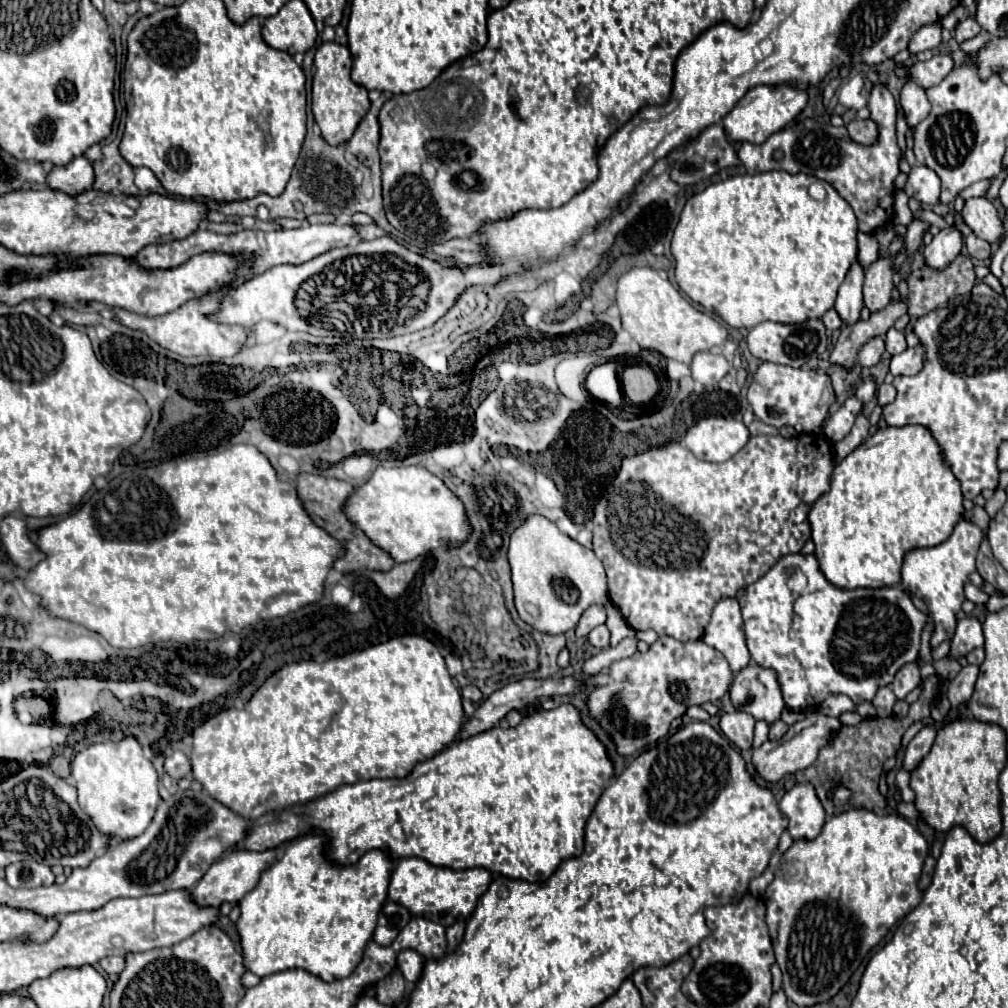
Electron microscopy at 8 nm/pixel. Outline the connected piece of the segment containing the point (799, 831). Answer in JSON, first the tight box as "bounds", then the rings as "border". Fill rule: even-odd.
{"bounds":[779,785,825,841],"border":[[[793,785],[781,799],[779,809],[787,819],[787,831],[793,841],[813,841],[825,825],[825,811],[813,785]]]}

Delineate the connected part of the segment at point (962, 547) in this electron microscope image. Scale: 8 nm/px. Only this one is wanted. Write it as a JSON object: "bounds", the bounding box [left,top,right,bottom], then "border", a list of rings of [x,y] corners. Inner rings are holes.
{"bounds":[901,519,983,649],"border":[[[961,519],[955,525],[951,537],[941,545],[929,549],[913,549],[905,555],[901,583],[911,595],[917,595],[919,599],[925,597],[925,605],[931,617],[935,619],[931,649],[935,649],[941,641],[951,639],[955,633],[957,613],[961,611],[961,605],[965,601],[965,585],[969,583],[969,575],[975,571],[975,557],[981,541],[983,541],[983,529],[971,523],[969,519]]]}

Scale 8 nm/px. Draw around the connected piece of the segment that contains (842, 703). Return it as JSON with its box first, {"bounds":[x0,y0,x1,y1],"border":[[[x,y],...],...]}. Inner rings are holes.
{"bounds":[821,695,855,717],"border":[[[829,695],[823,701],[821,711],[825,715],[831,715],[831,717],[841,717],[847,711],[855,711],[855,703],[849,697],[845,697],[845,695]]]}

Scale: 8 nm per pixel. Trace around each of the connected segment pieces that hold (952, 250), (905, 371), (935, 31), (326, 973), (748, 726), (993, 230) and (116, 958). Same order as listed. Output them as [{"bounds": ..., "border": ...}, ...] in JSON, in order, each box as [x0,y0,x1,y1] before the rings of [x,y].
[{"bounds":[923,227,963,269],"border":[[[955,227],[943,229],[939,235],[933,237],[933,241],[923,249],[923,257],[925,257],[925,265],[929,265],[931,269],[947,269],[955,257],[961,253],[963,247],[963,237]]]},{"bounds":[891,345,925,375],"border":[[[923,345],[905,349],[899,355],[891,357],[891,373],[897,375],[917,375],[925,365],[925,349]]]},{"bounds":[909,23,941,55],"border":[[[941,23],[923,25],[921,29],[917,29],[917,33],[913,33],[909,41],[909,53],[915,55],[925,49],[935,49],[939,47],[939,43],[941,43]]]},{"bounds":[235,833,393,983],"border":[[[317,833],[305,835],[305,837],[301,837],[301,839],[291,841],[291,843],[285,847],[285,851],[281,853],[281,857],[261,873],[261,879],[259,879],[257,887],[251,889],[251,891],[241,899],[241,903],[239,903],[239,907],[241,907],[241,917],[237,919],[235,927],[237,927],[239,939],[241,939],[243,965],[247,967],[247,971],[255,973],[257,977],[267,977],[267,975],[281,973],[281,971],[287,971],[287,969],[305,969],[305,971],[309,971],[311,975],[315,975],[315,977],[319,977],[319,979],[323,979],[323,981],[329,983],[329,981],[347,977],[347,975],[359,965],[359,961],[361,961],[361,957],[363,957],[363,949],[365,949],[367,941],[371,939],[373,929],[375,929],[375,925],[377,925],[379,911],[381,911],[381,907],[383,907],[383,903],[385,903],[385,899],[387,899],[387,887],[389,887],[389,877],[391,877],[391,871],[393,871],[393,863],[391,863],[391,859],[387,857],[385,851],[367,851],[355,865],[335,867],[333,863],[327,861],[323,849],[325,849],[325,839],[323,839],[321,835],[317,835]]]},{"bounds":[719,711,755,751],"border":[[[741,711],[723,713],[719,725],[721,725],[721,731],[725,733],[725,737],[727,737],[739,751],[751,749],[753,727],[755,727],[755,719],[753,719],[751,715],[741,713]]]},{"bounds":[961,197,1005,245],"border":[[[985,197],[967,199],[961,215],[963,215],[963,221],[969,225],[969,229],[977,237],[985,239],[987,243],[995,245],[1005,237],[1003,221],[1001,221],[997,209]]]},{"bounds":[101,955,125,975],"border":[[[111,955],[101,959],[101,967],[109,975],[119,975],[125,969],[125,957],[123,955]]]}]

